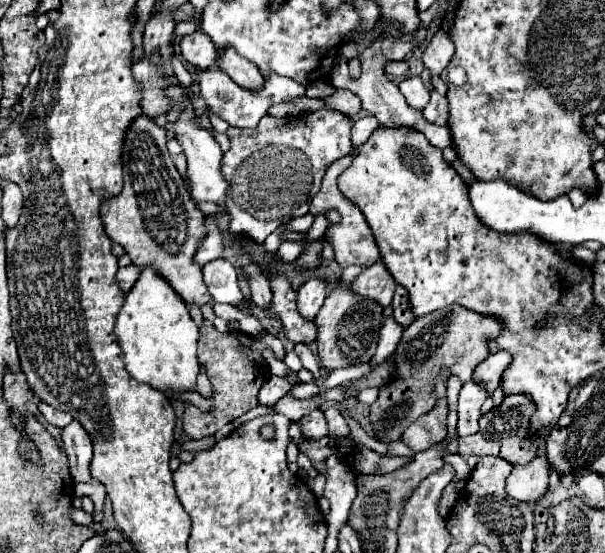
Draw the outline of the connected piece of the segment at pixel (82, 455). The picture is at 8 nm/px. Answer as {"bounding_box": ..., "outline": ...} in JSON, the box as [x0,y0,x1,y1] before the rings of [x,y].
{"bounding_box":[62,419,92,483],"outline":[[[76,419],[64,427],[62,443],[64,451],[68,453],[70,475],[73,476],[74,483],[90,483],[92,475],[88,467],[92,461],[92,443],[86,429],[82,429],[82,425]]]}

